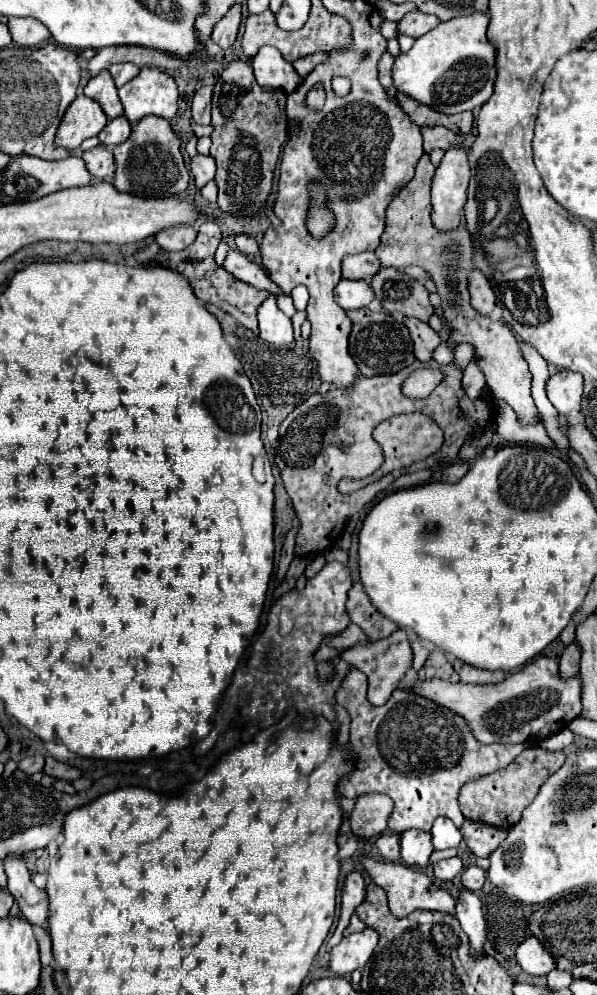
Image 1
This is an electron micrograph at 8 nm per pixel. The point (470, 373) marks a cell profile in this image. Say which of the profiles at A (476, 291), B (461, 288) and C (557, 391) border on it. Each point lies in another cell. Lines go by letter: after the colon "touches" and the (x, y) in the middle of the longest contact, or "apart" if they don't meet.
A: apart
B: touches (480, 370)
C: apart

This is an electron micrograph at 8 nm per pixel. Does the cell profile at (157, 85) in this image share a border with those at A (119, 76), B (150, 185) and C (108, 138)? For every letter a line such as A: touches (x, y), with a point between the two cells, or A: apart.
A: touches (131, 79)
B: touches (153, 114)
C: touches (128, 120)

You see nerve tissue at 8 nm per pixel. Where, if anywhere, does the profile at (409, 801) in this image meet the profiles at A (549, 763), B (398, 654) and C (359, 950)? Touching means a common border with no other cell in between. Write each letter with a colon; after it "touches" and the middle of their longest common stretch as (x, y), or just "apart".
A: touches (480, 778)
B: touches (366, 688)
C: apart

